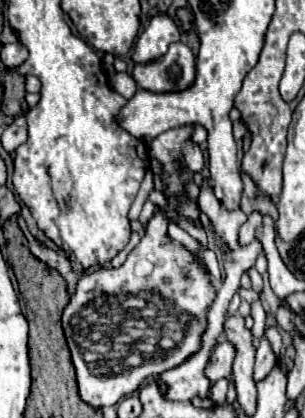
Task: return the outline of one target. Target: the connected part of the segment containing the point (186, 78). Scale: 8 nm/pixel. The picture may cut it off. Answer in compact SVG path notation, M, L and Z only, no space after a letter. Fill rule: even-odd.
M174 42L168 52L152 64L136 64L132 78L142 90L148 92L182 92L190 88L196 76L196 56L192 50Z

